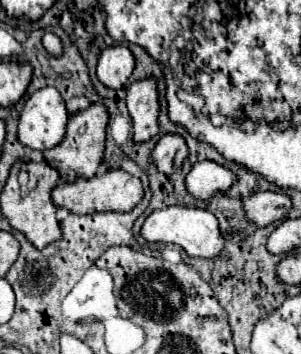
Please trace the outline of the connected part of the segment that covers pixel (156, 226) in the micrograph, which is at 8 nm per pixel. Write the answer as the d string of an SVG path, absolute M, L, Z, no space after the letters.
M182 205L152 211L142 223L140 235L148 243L174 243L182 247L186 255L200 257L200 259L216 259L226 249L226 237L220 231L218 219L206 209L192 209L192 207L182 207Z

